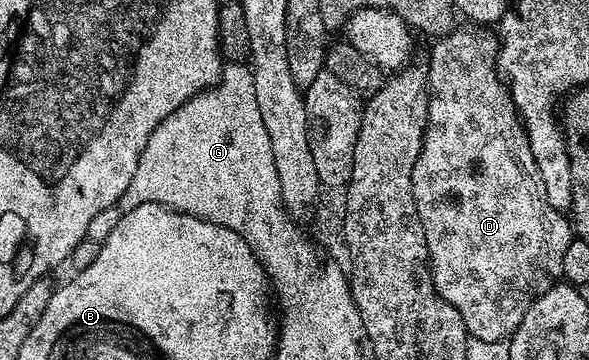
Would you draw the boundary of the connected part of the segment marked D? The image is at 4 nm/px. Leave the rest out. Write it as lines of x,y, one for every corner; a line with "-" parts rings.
458,24
448,34
437,39
434,51
430,54
428,69
430,72
430,103
428,104
428,120
426,121
426,135
420,148
420,156
412,168
412,196
420,216
420,224
424,228
424,240
430,257
430,275
434,278
434,287
456,312
460,312
460,320
464,320
466,332
469,337
480,340
500,342
509,339
515,328
524,320
524,312
544,292
555,285
562,278
562,265
564,264
564,251
568,248
572,237
572,222
566,218
549,202
548,191
543,179
536,173
531,165
534,157
526,130
522,127
522,120
518,117
518,110
510,95
510,87
500,77
497,68
498,47
500,39
493,29
486,24

